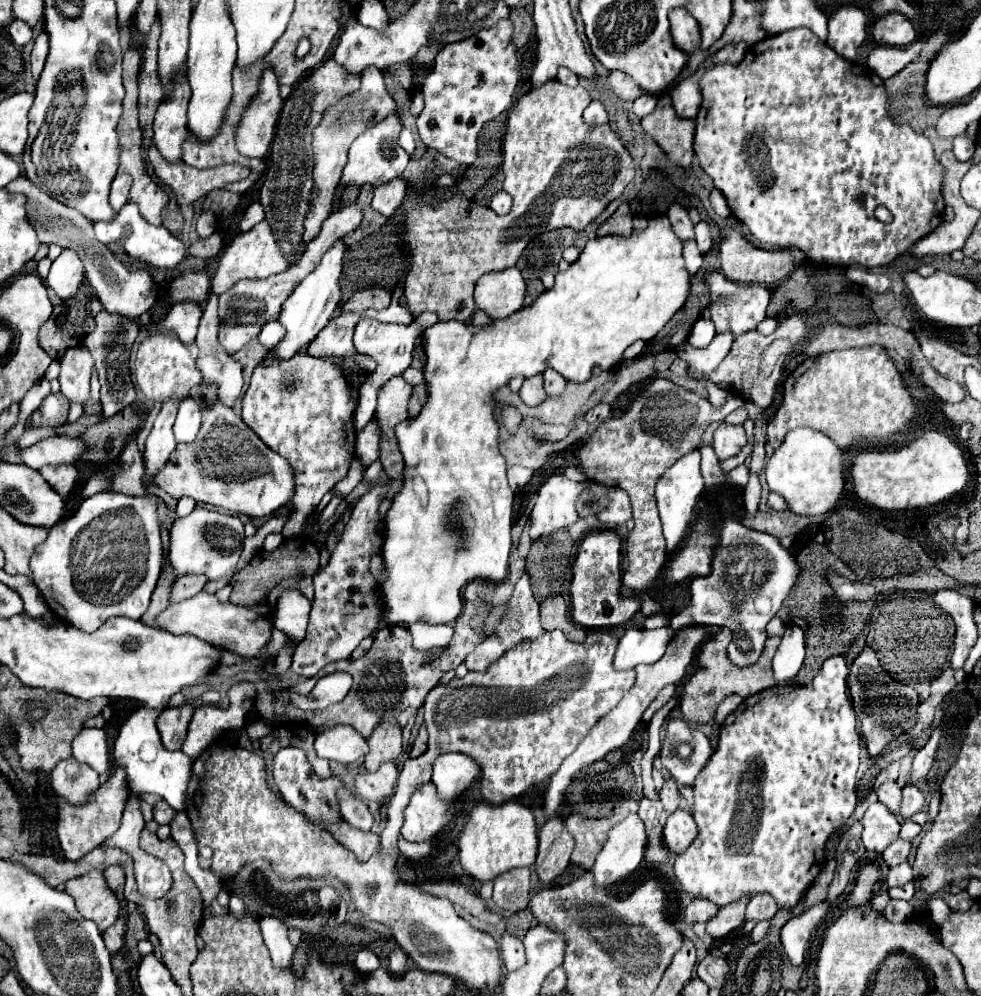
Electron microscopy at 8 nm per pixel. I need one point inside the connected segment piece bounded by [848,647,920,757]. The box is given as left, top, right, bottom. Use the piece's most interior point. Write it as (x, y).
(885, 708)

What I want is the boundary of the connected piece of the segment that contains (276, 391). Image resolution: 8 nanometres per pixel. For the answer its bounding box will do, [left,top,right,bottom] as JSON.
[242,351,356,539]

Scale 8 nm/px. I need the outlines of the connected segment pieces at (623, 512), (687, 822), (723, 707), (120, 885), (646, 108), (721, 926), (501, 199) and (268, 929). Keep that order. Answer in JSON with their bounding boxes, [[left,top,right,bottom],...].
[[598,489,632,529],[664,809,696,855],[714,695,742,725],[104,865,124,899],[632,95,656,119],[706,899,750,941],[490,191,512,215],[262,915,294,967]]

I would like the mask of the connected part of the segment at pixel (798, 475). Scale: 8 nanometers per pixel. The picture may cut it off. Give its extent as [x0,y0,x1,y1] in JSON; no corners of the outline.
[766,429,844,517]

